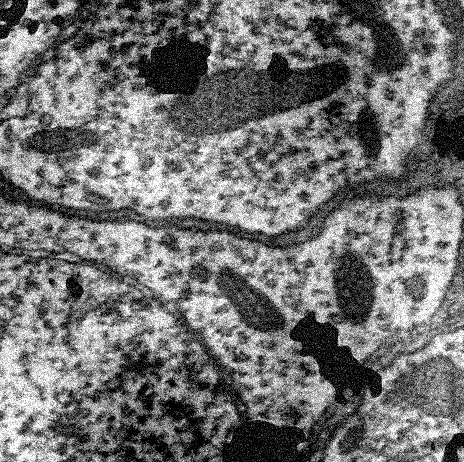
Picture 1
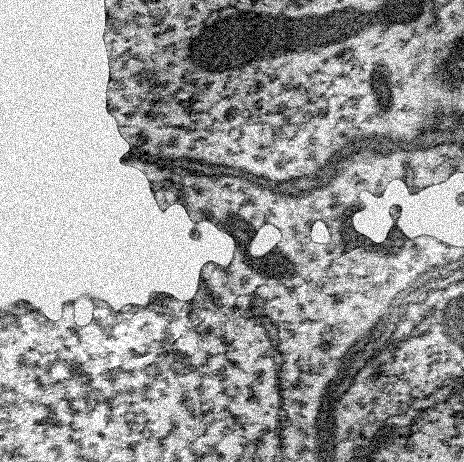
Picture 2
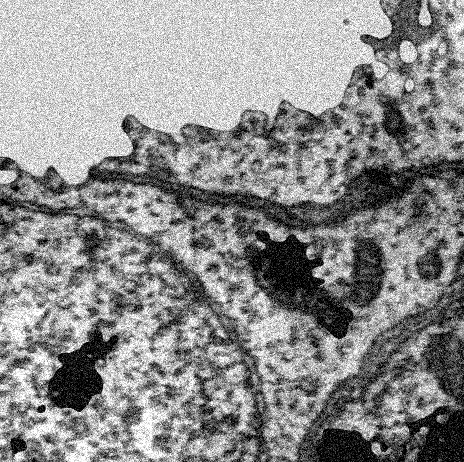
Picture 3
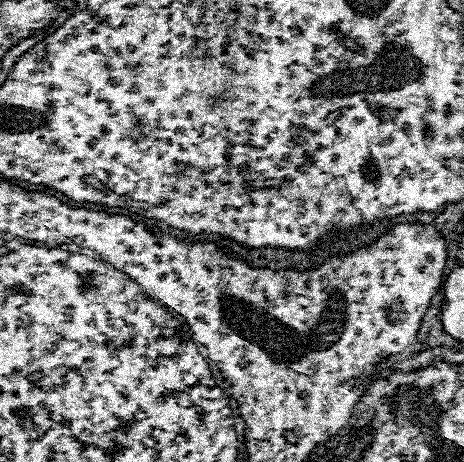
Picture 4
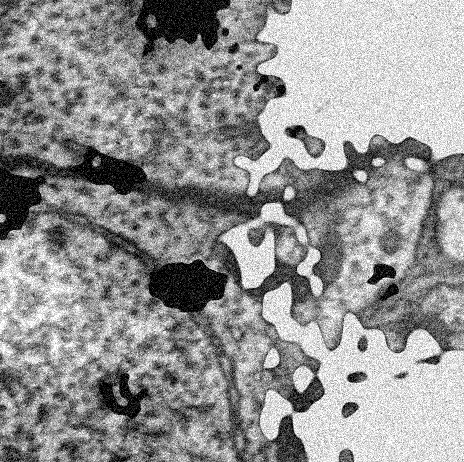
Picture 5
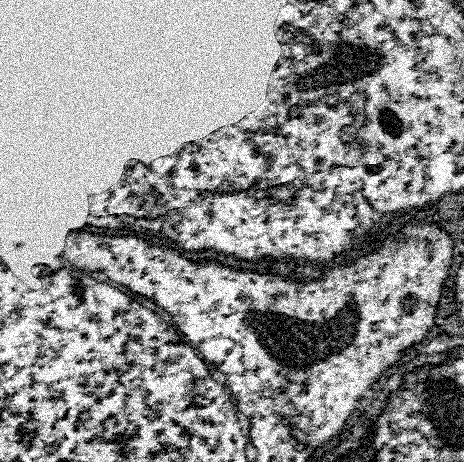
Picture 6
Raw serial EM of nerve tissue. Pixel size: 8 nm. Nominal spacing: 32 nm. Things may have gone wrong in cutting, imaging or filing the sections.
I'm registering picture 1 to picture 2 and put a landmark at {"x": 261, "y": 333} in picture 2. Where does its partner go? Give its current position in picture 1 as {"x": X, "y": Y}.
{"x": 231, "y": 410}

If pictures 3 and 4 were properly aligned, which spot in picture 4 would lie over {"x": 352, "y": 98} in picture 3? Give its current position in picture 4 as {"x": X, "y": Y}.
{"x": 328, "y": 139}

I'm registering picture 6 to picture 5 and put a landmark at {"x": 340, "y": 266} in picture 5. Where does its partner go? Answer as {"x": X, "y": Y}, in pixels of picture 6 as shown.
{"x": 359, "y": 325}

